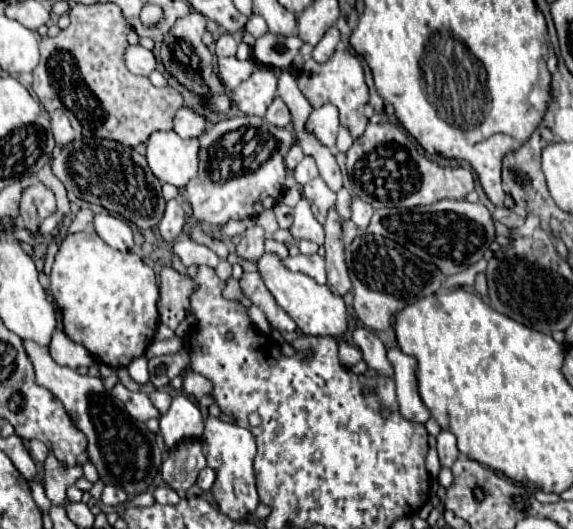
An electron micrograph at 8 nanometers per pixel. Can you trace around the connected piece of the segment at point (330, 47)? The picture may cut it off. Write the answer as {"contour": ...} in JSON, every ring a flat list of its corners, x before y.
{"contour":[[331,26,331,28,325,32,325,36,321,38,321,42,315,46,315,50,313,50,313,60,315,60,315,62,325,62,325,60,335,52,337,44,339,44,339,30,337,30,335,26]]}

